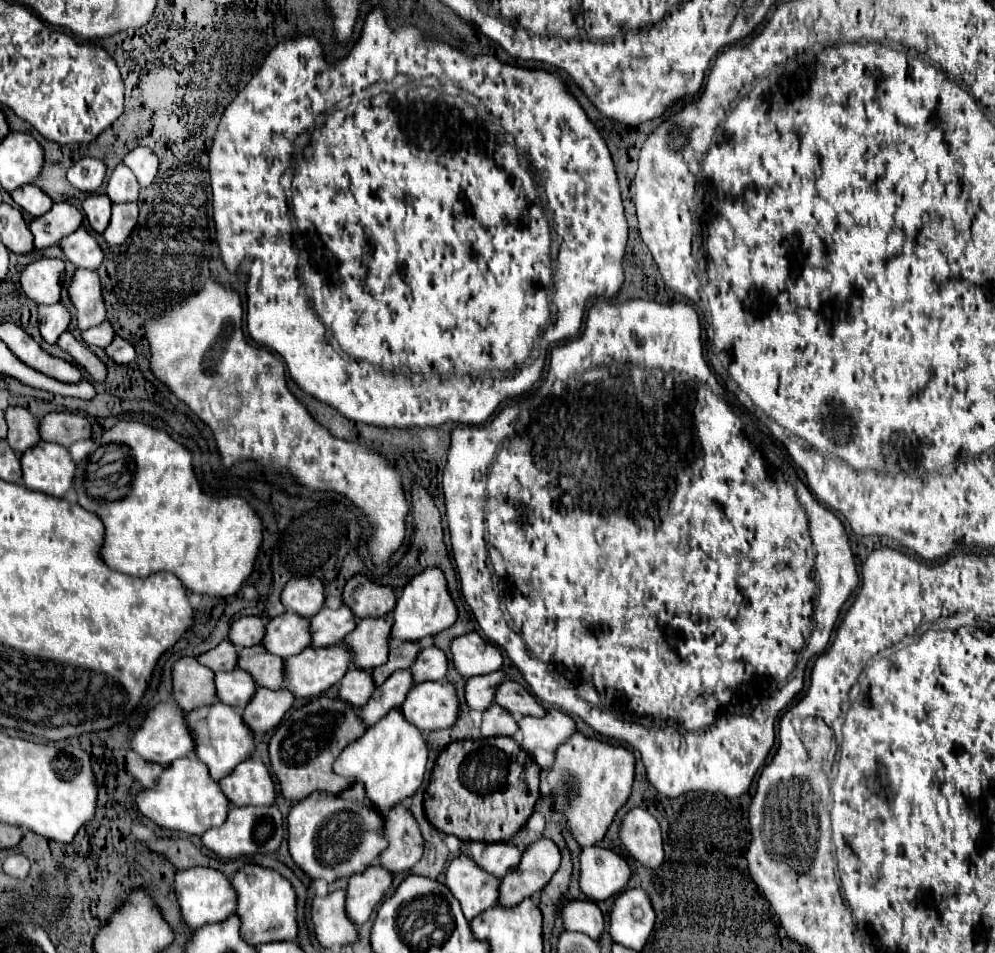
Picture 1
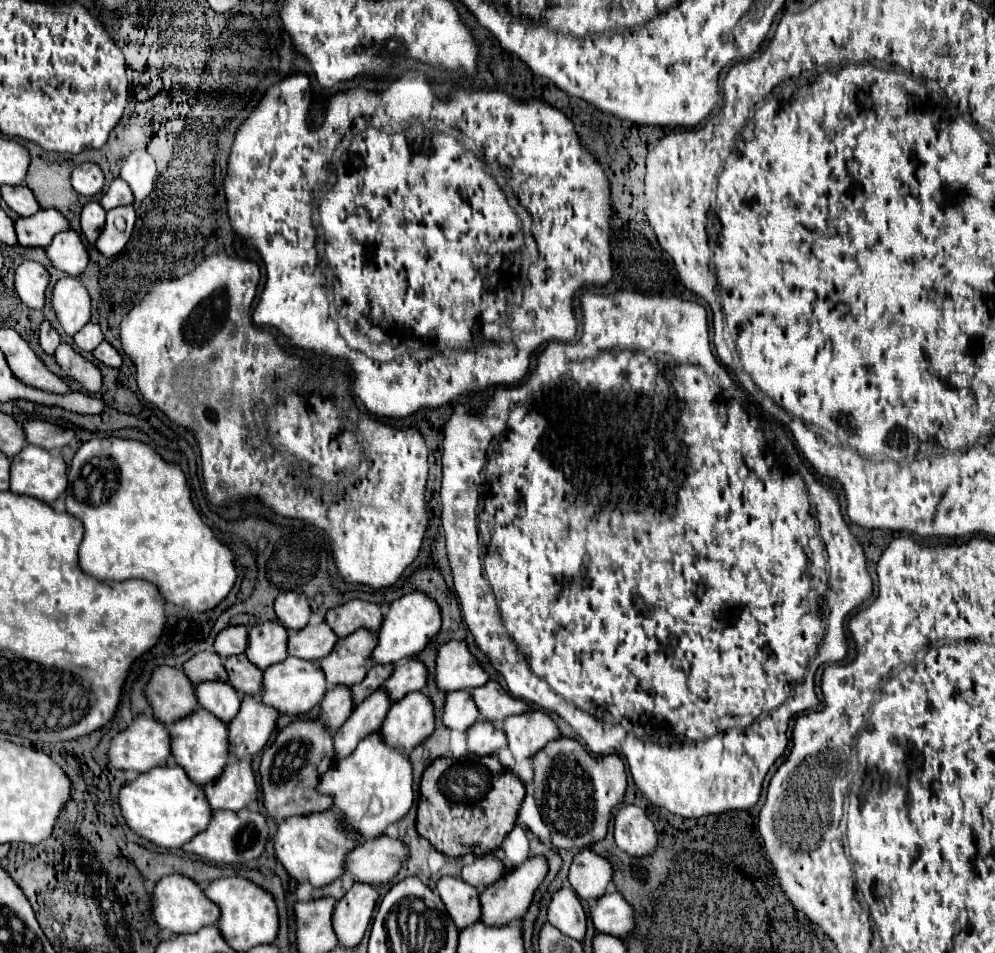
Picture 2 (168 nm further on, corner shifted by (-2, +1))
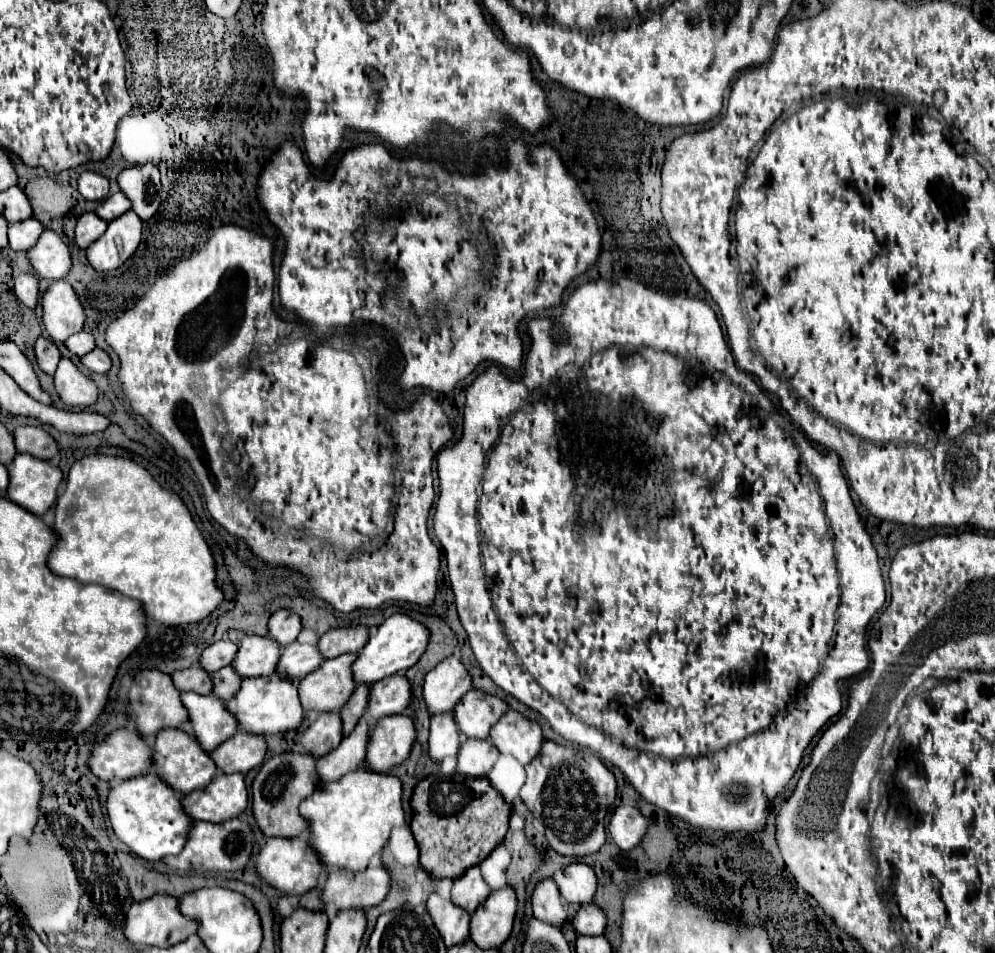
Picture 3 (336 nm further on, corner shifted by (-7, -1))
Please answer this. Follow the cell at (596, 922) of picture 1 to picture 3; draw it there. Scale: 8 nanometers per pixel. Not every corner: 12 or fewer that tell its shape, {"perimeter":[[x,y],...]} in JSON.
{"perimeter":[[552,878],[536,886],[534,916],[558,928],[568,924],[564,898]]}

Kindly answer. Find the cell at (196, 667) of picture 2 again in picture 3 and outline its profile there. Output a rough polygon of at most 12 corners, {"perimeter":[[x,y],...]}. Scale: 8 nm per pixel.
{"perimeter":[[200,664],[174,672],[180,692],[212,692],[210,672]]}

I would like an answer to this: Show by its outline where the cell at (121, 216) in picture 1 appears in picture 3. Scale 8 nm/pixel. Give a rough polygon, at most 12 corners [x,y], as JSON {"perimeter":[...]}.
{"perimeter":[[128,210],[88,246],[88,262],[114,270],[134,254],[142,220]]}

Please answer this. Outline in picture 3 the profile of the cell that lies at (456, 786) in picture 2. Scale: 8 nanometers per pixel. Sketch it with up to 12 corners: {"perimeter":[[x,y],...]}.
{"perimeter":[[432,774],[412,796],[420,864],[456,878],[502,844],[488,778]]}

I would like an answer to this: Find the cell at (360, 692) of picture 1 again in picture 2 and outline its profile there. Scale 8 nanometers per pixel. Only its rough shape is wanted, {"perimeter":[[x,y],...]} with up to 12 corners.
{"perimeter":[[327,688],[319,720],[337,730],[351,716],[351,690]]}

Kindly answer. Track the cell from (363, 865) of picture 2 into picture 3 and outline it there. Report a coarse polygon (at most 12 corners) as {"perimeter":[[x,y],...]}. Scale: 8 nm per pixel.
{"perimeter":[[382,864],[360,874],[330,872],[328,912],[370,908],[386,898],[392,874]]}

